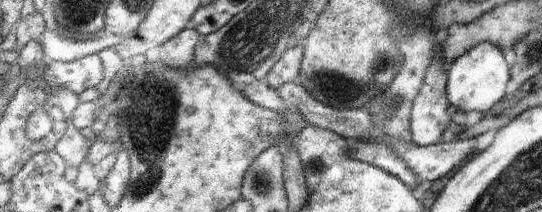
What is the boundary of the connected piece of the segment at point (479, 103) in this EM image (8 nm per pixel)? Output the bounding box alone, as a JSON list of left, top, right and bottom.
[446,41,510,114]

